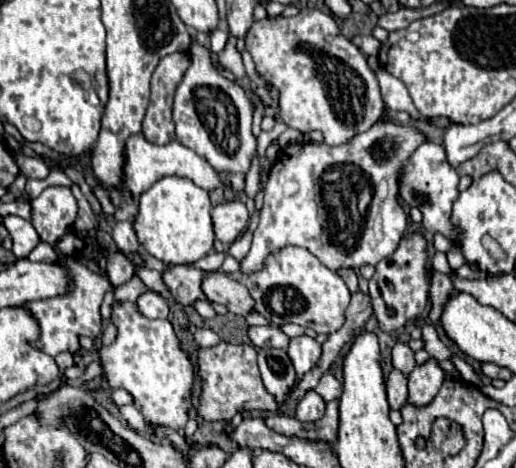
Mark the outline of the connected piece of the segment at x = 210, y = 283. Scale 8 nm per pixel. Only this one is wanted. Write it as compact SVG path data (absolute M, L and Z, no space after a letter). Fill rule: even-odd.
M222 270L212 272L202 282L202 290L208 300L226 306L232 314L248 316L254 310L254 298L250 296L248 288L242 282L230 280Z

